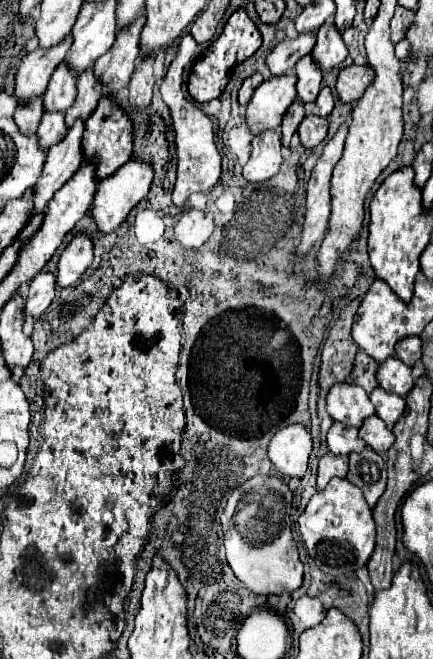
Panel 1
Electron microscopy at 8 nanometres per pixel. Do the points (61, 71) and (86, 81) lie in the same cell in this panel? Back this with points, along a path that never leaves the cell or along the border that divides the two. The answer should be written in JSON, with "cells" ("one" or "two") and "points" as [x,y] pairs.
{"cells":"two","points":[[65,113],[69,108],[71,108],[71,106],[73,106],[73,104],[75,103],[75,98],[78,94],[78,90],[76,87],[76,75]]}

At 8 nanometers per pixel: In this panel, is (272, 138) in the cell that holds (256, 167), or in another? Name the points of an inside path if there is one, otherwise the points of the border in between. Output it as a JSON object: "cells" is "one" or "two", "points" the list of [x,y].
{"cells":"one","points":[[268,153]]}

